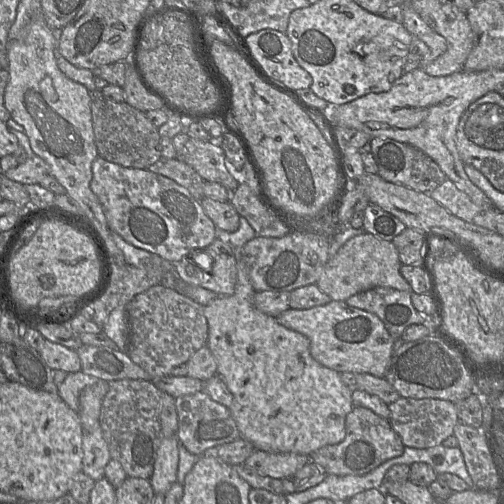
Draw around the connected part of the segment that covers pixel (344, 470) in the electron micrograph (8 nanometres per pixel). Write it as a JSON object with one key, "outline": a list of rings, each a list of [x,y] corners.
{"outline":[[[353,407],[346,417],[345,427],[346,435],[343,441],[321,447],[310,455],[311,461],[322,467],[327,474],[365,475],[385,461],[403,454],[405,446],[390,421],[368,408]]]}

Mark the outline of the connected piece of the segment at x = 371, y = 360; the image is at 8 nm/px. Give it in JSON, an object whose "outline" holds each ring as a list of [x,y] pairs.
{"outline":[[[332,300],[328,304],[309,309],[292,309],[276,317],[282,326],[304,335],[310,343],[310,354],[321,365],[339,373],[368,373],[385,378],[391,364],[396,341],[391,337],[382,320],[374,313],[349,306],[345,301]]]}

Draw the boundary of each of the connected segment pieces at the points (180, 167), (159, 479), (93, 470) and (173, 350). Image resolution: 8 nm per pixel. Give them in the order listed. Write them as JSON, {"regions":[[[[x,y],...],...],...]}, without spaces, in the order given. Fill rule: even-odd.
{"regions":[[[[162,156],[146,169],[174,180],[186,188],[198,202],[205,198],[203,191],[205,180],[184,161],[176,158],[168,159]]],[[[163,437],[157,450],[154,470],[149,479],[155,494],[165,495],[177,482],[179,465],[179,440]]],[[[101,428],[83,431],[82,449],[82,471],[94,481],[105,477],[105,467],[112,457]]],[[[158,284],[145,292],[137,294],[127,305],[129,339],[127,353],[131,360],[143,368],[153,378],[170,375],[170,371],[179,364],[188,362],[190,357],[203,346],[207,346],[208,322],[204,315],[204,306],[177,292]]]]}

